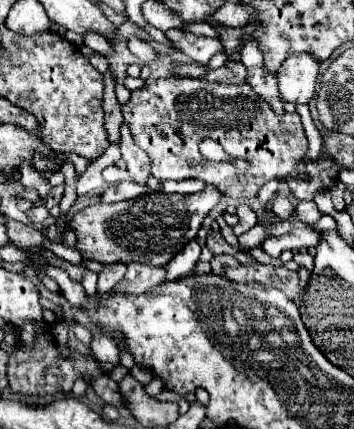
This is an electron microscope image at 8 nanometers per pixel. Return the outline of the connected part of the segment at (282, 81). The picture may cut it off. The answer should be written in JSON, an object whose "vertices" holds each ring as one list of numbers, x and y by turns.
{"vertices":[[311,54,289,56,279,68,279,92,285,102,307,104,315,94,315,80,319,74,319,62]]}

